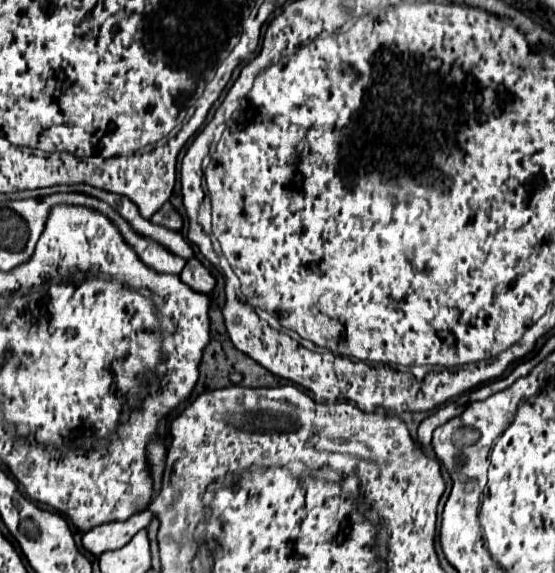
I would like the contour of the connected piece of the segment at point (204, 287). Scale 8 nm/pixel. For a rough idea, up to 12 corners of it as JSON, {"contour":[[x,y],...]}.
{"contour":[[195,257],[181,271],[181,281],[201,293],[217,283],[211,271]]}

